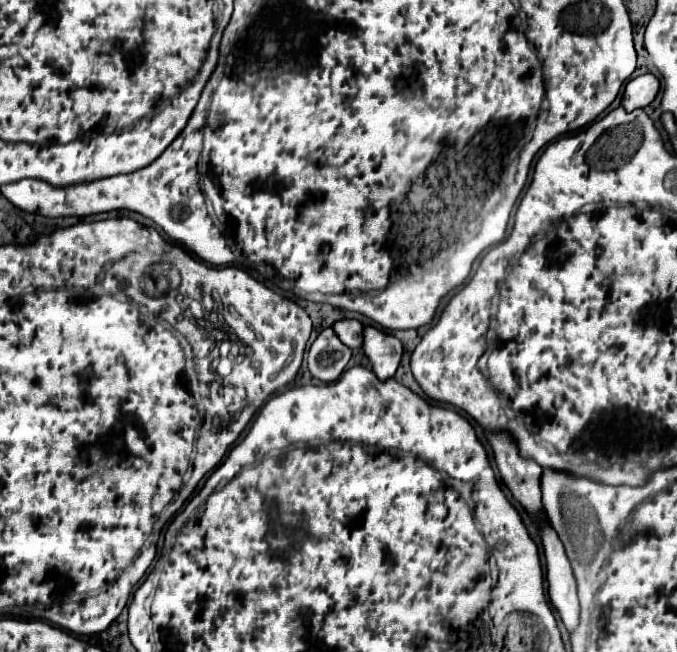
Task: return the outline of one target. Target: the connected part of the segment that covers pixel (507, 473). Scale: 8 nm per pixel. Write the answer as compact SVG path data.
M486 432L492 448L494 458L502 476L502 482L510 488L512 496L526 508L532 520L548 522L546 510L542 504L542 490L540 478L542 468L534 460L526 460L518 454L514 440L506 432L498 432L498 436Z

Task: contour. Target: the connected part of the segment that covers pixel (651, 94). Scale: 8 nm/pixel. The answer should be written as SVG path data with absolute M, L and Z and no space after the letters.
M654 74L632 78L624 88L622 106L626 108L626 112L632 112L636 108L646 108L656 98L658 90L660 90L660 82Z

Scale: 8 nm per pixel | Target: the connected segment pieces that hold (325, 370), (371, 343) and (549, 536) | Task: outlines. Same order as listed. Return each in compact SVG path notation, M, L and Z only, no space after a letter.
M326 328L308 350L308 370L322 382L336 382L350 358L350 348L340 342L332 328Z
M364 328L364 354L372 364L372 372L378 380L390 380L402 358L402 342L392 334L380 332L378 328Z
M542 524L540 534L546 554L546 578L552 606L558 610L566 630L574 632L580 622L580 604L576 596L576 580L572 576L572 566L554 528Z

